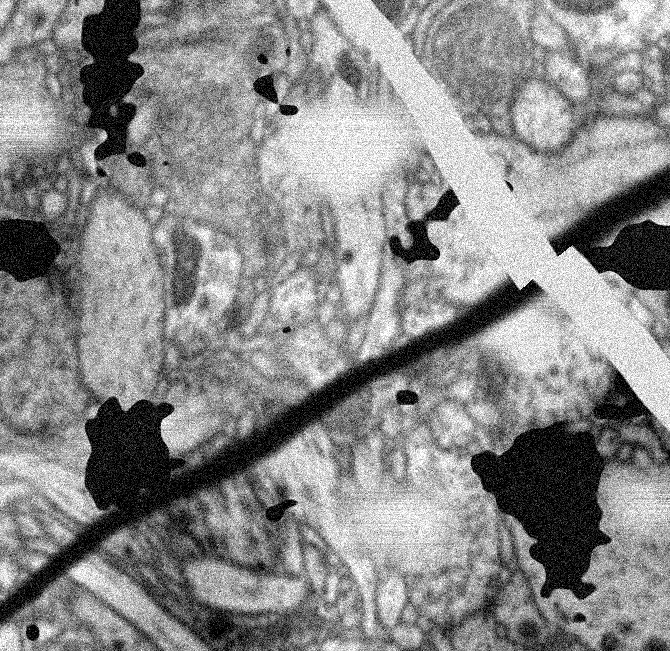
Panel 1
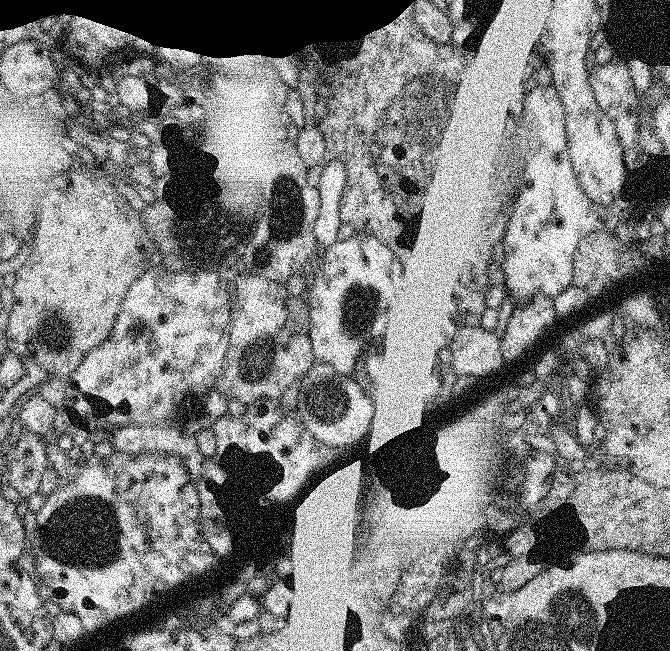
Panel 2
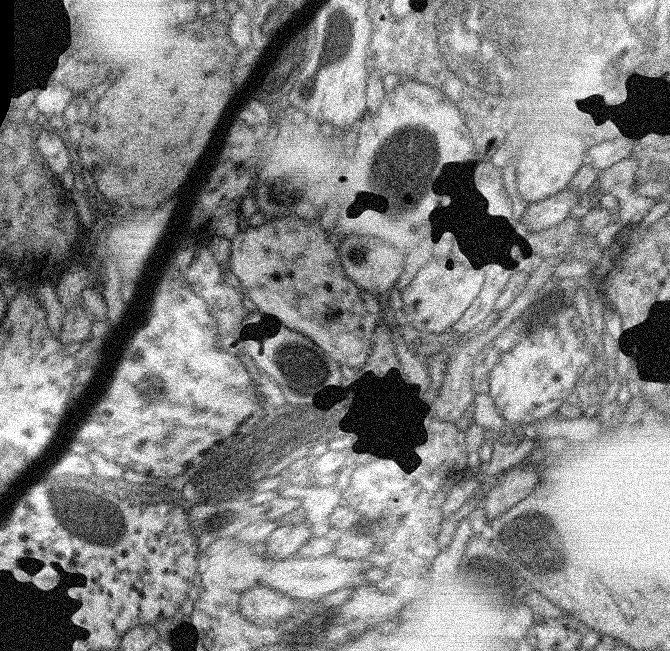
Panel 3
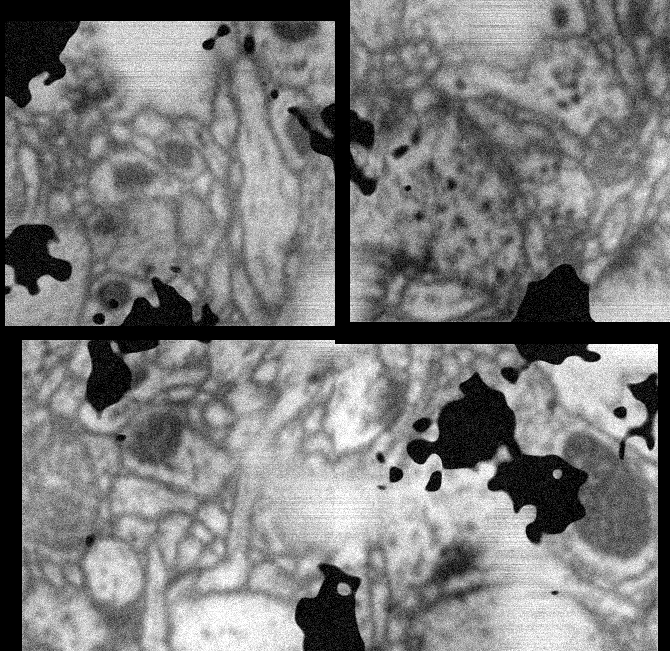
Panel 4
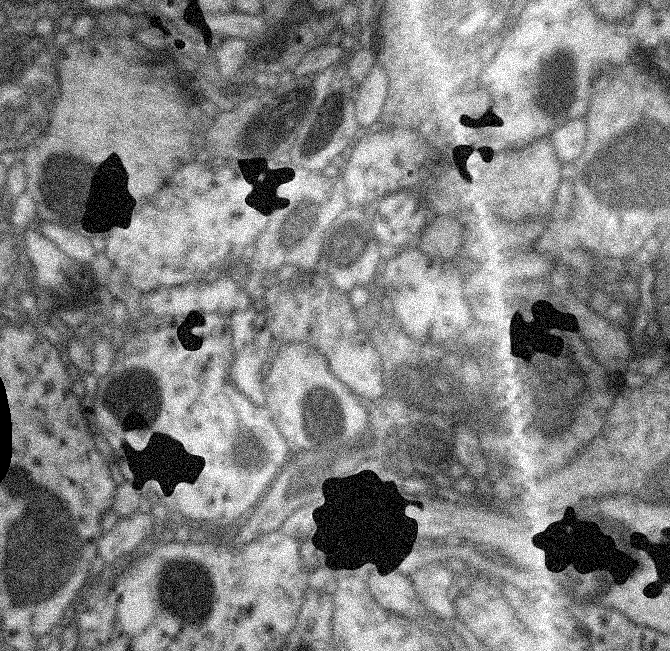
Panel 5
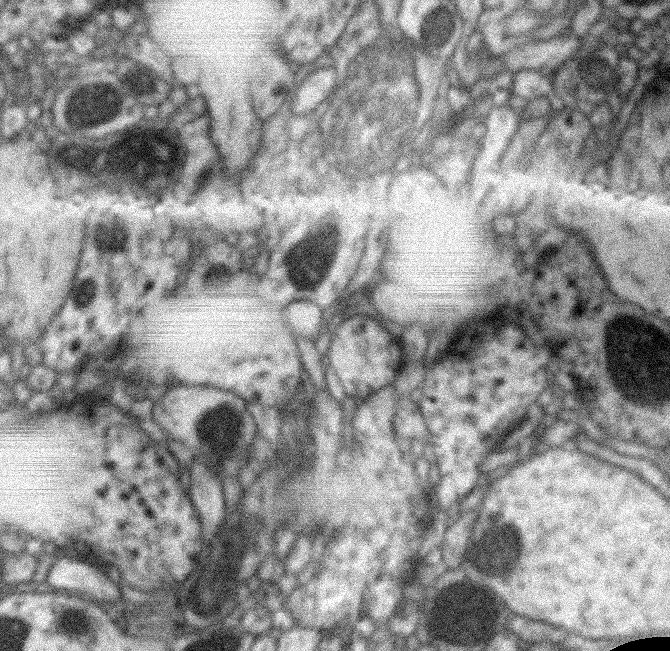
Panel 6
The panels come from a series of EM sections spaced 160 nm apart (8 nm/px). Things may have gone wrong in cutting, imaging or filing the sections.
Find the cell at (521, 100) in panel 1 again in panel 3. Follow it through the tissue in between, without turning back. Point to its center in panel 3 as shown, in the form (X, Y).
(551, 159)

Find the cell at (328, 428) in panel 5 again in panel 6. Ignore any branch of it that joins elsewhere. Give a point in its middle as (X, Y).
(217, 421)

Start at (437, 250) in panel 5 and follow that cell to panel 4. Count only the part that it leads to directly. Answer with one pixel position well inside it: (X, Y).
(395, 350)

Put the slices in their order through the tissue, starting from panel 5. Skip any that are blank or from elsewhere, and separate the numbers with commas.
5, 2, 3, 6, 4, 1

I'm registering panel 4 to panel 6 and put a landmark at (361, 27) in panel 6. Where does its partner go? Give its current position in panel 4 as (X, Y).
(43, 394)

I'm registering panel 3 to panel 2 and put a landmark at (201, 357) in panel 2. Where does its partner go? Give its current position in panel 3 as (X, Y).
(235, 177)

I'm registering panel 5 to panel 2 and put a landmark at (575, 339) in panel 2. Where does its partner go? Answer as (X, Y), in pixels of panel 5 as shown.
(614, 227)

